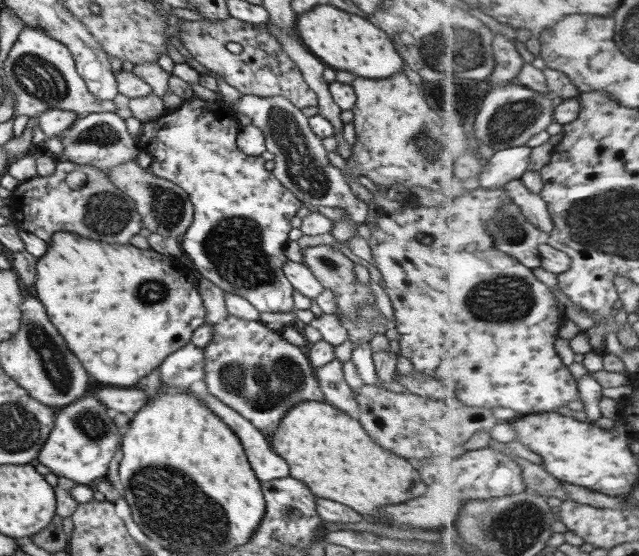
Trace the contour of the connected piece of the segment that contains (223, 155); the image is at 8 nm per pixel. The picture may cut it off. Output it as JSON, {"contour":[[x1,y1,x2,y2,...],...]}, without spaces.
{"contour":[[193,97,188,101,181,101,180,105,173,110,164,110,154,119,149,119,147,122,142,122,135,138,136,146,147,152,151,156,152,161,148,166,148,171,157,178,163,178,176,184,181,190,184,190,192,204,193,216,187,230,179,238,181,250,187,258,189,258,201,276,212,284,215,284,223,293,235,294,247,300,255,310,259,313,277,313,277,312,293,312,292,288,291,284,285,280,285,275,282,271,283,263,286,261,283,255,283,248,287,242,287,232,292,226,290,220,295,216,295,212,301,206,300,200,297,200,287,190,281,186,281,183,273,176,272,171,267,171,263,167,264,160,260,156,247,156,241,153,236,145,236,136,239,131,239,124,236,124,236,119,231,108,226,106,222,100,205,101,199,97]]}

